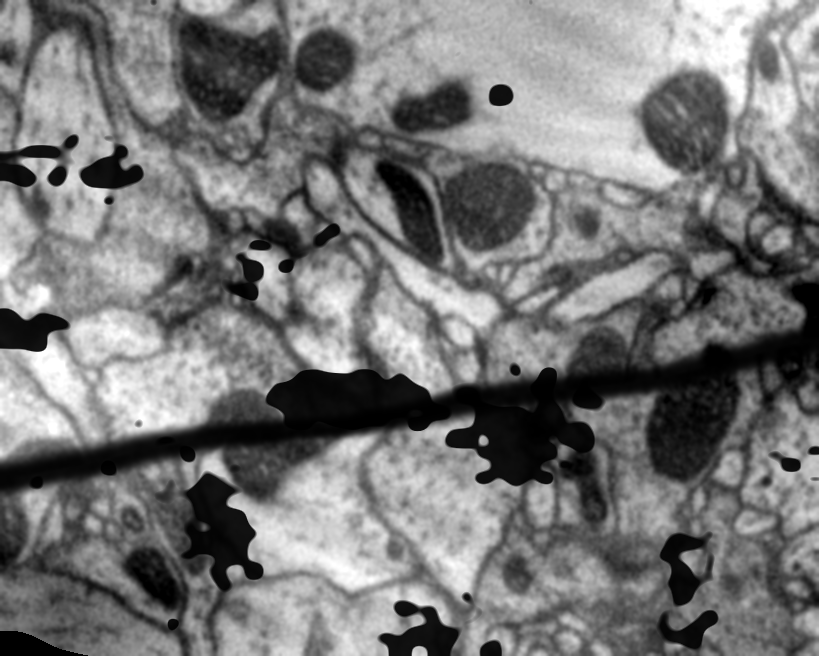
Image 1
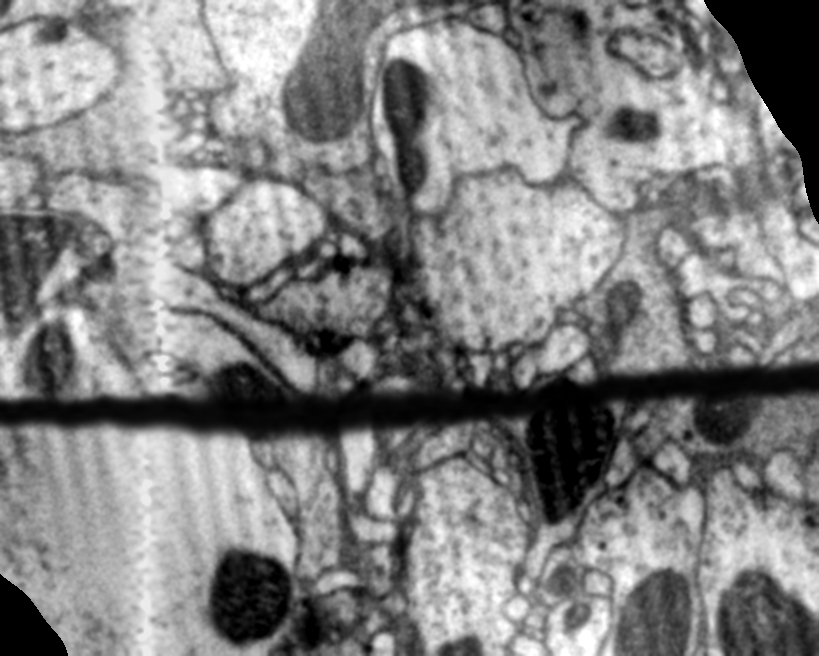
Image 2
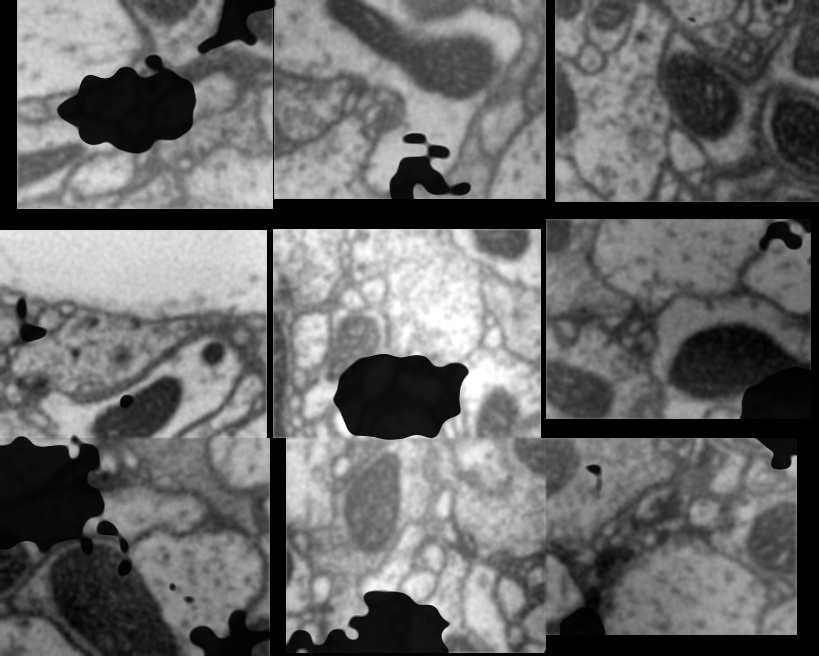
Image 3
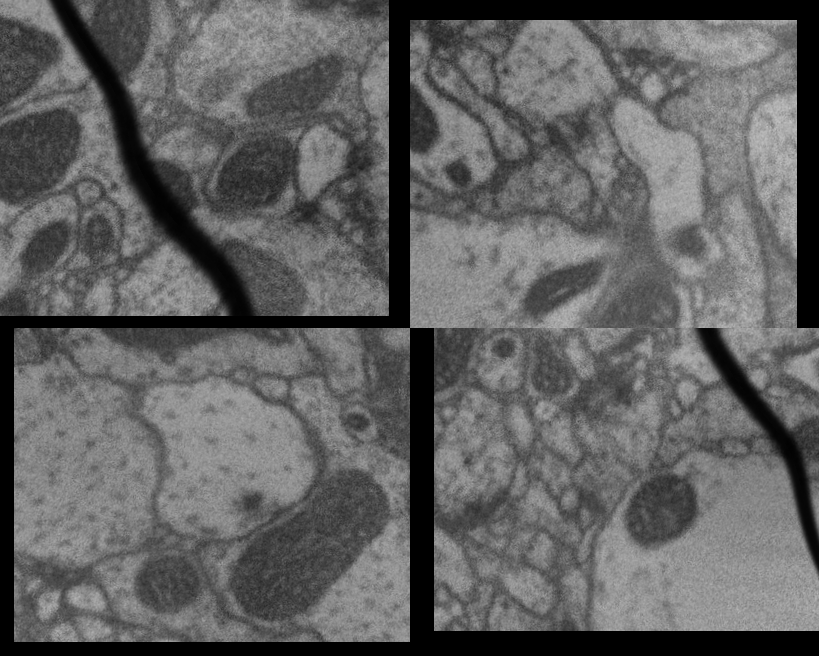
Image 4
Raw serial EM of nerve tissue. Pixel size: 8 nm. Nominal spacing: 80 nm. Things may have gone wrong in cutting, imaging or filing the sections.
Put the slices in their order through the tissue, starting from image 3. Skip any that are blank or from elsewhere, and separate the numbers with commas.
3, 4, 2, 1

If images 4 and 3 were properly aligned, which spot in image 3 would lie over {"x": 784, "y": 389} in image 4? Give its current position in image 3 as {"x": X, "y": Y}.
{"x": 80, "y": 397}

